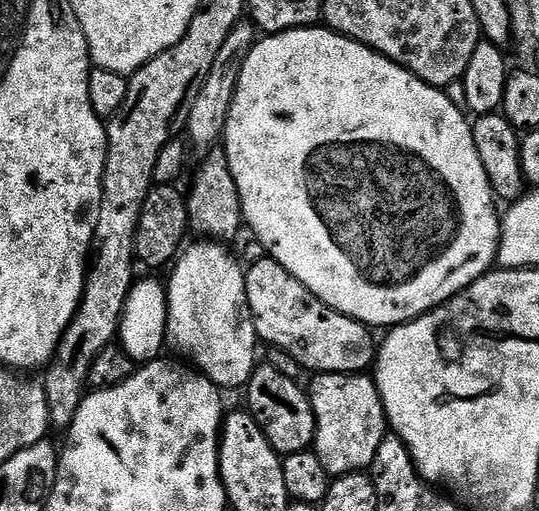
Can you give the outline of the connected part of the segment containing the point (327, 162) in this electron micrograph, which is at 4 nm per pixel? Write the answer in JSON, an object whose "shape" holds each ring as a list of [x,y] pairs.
{"shape":[[[328,27],[289,29],[286,33],[262,36],[254,45],[251,55],[247,55],[243,71],[239,71],[237,90],[225,124],[223,148],[235,187],[239,187],[244,224],[253,232],[250,234],[256,241],[266,248],[268,256],[281,264],[292,277],[299,279],[311,295],[361,325],[392,327],[414,321],[462,293],[471,283],[490,272],[497,260],[501,238],[499,209],[497,213],[499,205],[493,196],[487,173],[483,171],[479,153],[475,151],[470,118],[463,112],[462,106],[458,102],[457,106],[445,93],[448,92],[419,80],[390,57]]]}

